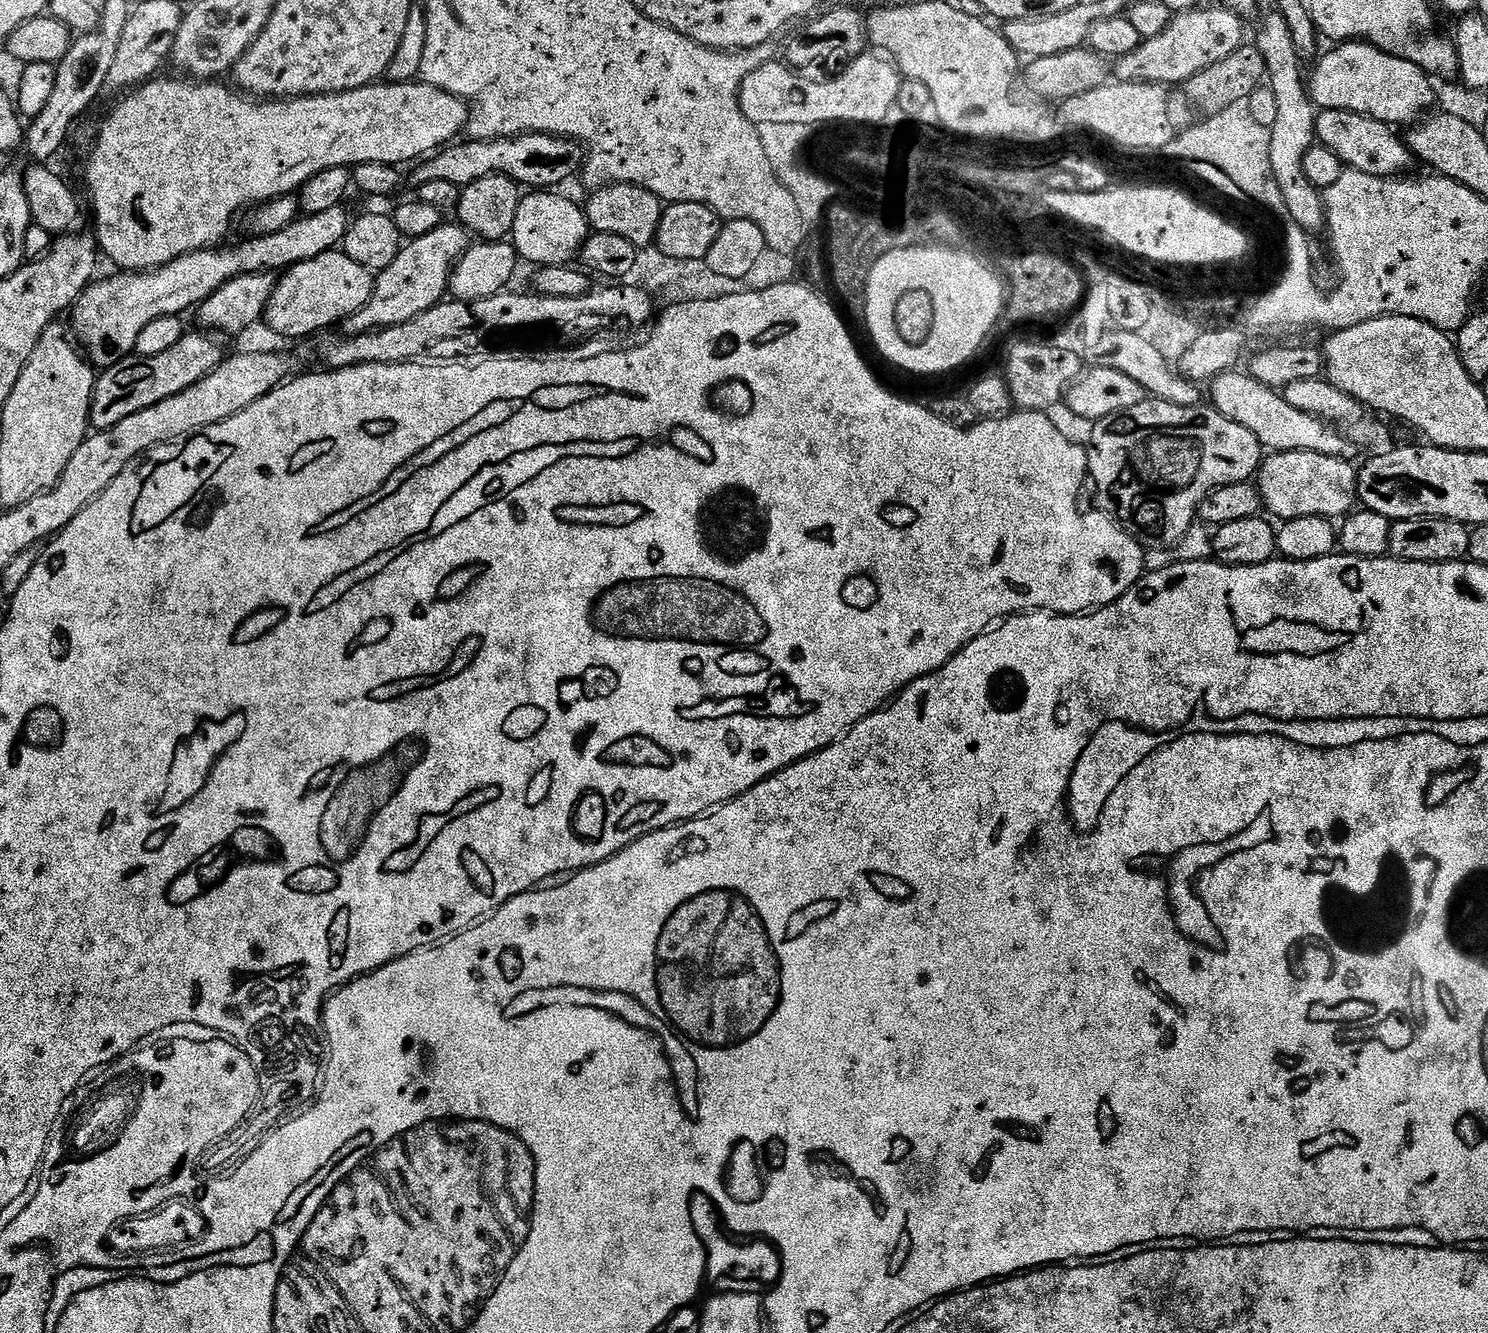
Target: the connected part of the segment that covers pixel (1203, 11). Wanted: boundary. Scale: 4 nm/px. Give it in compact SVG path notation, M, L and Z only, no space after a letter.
M1223 6L1211 8L1191 8L1189 12L1173 15L1170 26L1149 40L1141 39L1134 51L1119 57L1114 68L1116 80L1142 82L1143 84L1163 84L1165 86L1183 86L1194 74L1230 58L1245 43L1245 21Z

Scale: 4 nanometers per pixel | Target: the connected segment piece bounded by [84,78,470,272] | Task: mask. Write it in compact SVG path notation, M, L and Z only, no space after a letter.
M153 78L146 84L141 84L129 91L116 104L116 109L100 124L100 133L92 144L92 153L84 164L84 188L88 191L88 204L92 207L92 220L96 223L94 235L101 253L104 252L117 264L117 269L125 272L150 272L169 264L179 256L191 252L203 252L206 248L223 245L232 228L232 219L243 208L255 209L268 200L276 200L279 196L293 195L314 174L331 168L348 168L366 162L382 162L404 166L407 160L419 161L445 146L451 145L457 139L456 135L463 133L468 126L470 108L459 96L446 90L438 90L423 82L410 84L394 84L377 82L367 84L365 88L349 92L332 92L328 96L297 96L295 98L264 98L260 99L251 94L245 94L235 87L220 84L224 82L201 82L195 78L184 80L160 80Z

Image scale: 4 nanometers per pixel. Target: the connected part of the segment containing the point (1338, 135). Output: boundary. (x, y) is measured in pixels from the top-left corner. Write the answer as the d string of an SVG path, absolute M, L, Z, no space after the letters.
M1323 110L1316 118L1316 139L1325 144L1351 171L1370 174L1371 176L1399 177L1414 164L1414 157L1407 143L1395 127L1383 124L1362 114L1350 110Z

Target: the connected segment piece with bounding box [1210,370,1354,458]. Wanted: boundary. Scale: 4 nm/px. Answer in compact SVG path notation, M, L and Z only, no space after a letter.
M1229 370L1215 376L1210 382L1212 388L1211 407L1220 412L1226 418L1238 422L1238 426L1246 426L1254 438L1265 449L1275 452L1313 452L1314 454L1326 454L1327 456L1351 457L1353 454L1353 441L1345 436L1339 428L1333 424L1319 420L1317 416L1306 414L1290 402L1284 400L1283 395L1275 388L1267 388L1260 384L1247 371Z

